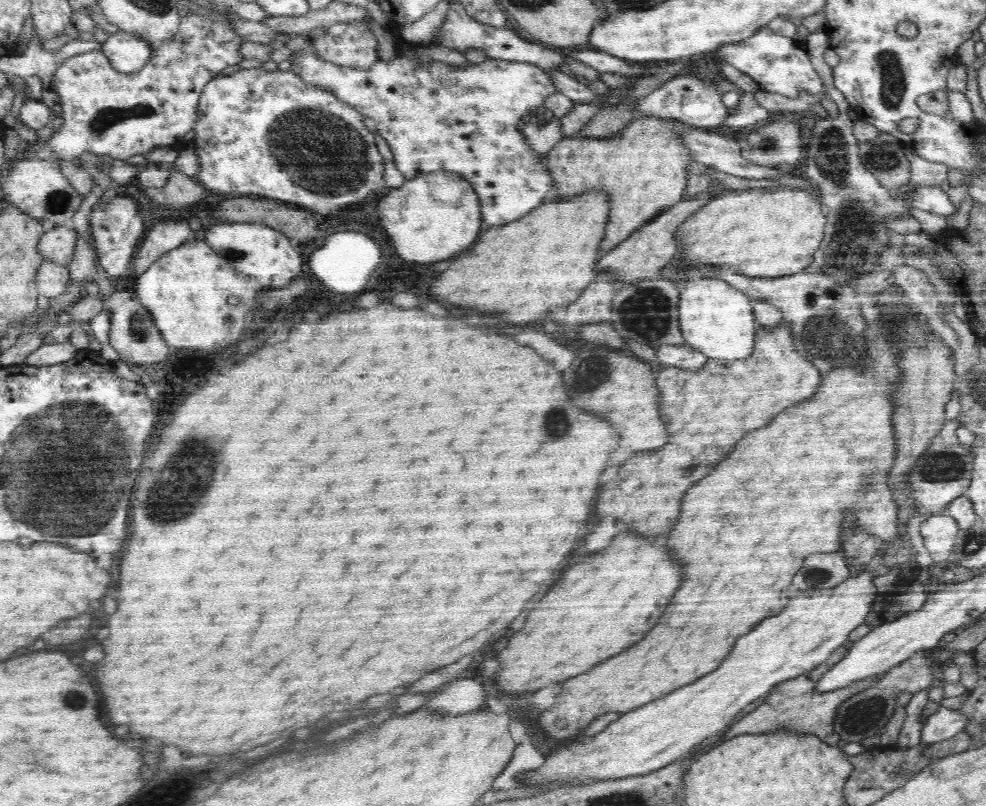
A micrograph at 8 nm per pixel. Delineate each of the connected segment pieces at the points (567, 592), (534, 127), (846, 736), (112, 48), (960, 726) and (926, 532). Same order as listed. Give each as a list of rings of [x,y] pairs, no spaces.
[[[636,534],[616,536],[604,552],[568,568],[528,614],[524,628],[498,652],[500,694],[536,692],[564,682],[640,642],[656,626],[658,614],[680,586],[680,574],[666,546],[656,546]]]
[[[553,117],[546,122],[534,119],[525,121],[520,129],[528,141],[528,147],[532,147],[538,154],[547,154],[558,142],[562,142],[565,136],[563,136],[559,120],[560,118]]]
[[[924,651],[915,652],[899,665],[880,675],[880,680],[876,684],[872,684],[866,690],[850,696],[848,700],[844,700],[838,706],[836,716],[834,716],[834,731],[840,735],[840,739],[844,740],[844,742],[860,743],[864,738],[877,740],[886,724],[888,724],[888,720],[894,714],[894,708],[898,706],[896,695],[905,690],[915,693],[925,689],[930,686],[935,677],[939,676],[939,673],[934,658],[924,654]]]
[[[118,28],[102,44],[101,50],[112,68],[128,74],[140,70],[150,60],[153,48],[148,41]]]
[[[941,706],[923,723],[921,742],[932,744],[946,740],[964,731],[968,721],[970,721],[969,718],[958,710],[956,711]]]
[[[947,513],[931,515],[921,523],[921,529],[925,547],[931,558],[939,563],[945,561],[948,558],[948,548],[955,546],[955,538],[959,531],[956,520]]]

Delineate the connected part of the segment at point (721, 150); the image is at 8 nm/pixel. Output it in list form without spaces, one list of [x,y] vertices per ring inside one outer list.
[[[688,127],[681,136],[691,156],[699,163],[714,167],[726,174],[742,178],[772,179],[776,176],[802,175],[798,171],[783,172],[779,167],[766,167],[746,160],[741,155],[739,143],[707,128]]]

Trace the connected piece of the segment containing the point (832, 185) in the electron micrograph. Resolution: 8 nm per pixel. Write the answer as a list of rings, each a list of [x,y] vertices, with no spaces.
[[[824,31],[810,33],[803,44],[808,51],[814,70],[820,75],[827,94],[837,104],[838,115],[835,118],[821,118],[814,124],[810,143],[806,150],[806,177],[817,188],[818,199],[824,206],[825,224],[824,238],[819,249],[813,254],[812,262],[820,268],[824,275],[848,286],[851,279],[860,274],[873,274],[881,270],[878,255],[889,245],[893,230],[888,230],[883,223],[884,217],[909,216],[910,206],[905,196],[916,187],[946,187],[948,165],[930,162],[914,153],[903,149],[904,155],[910,158],[912,178],[908,184],[896,189],[879,187],[877,178],[864,168],[859,157],[859,142],[853,133],[853,122],[848,115],[850,108],[842,92],[833,84],[832,67],[824,61],[824,52],[830,47],[830,33]]]

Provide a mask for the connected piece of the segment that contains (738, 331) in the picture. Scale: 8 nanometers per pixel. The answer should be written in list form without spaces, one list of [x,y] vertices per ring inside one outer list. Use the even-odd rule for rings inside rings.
[[[706,277],[681,283],[679,327],[686,345],[704,353],[708,359],[730,361],[751,356],[759,326],[750,302],[746,294],[728,286],[722,279]]]

